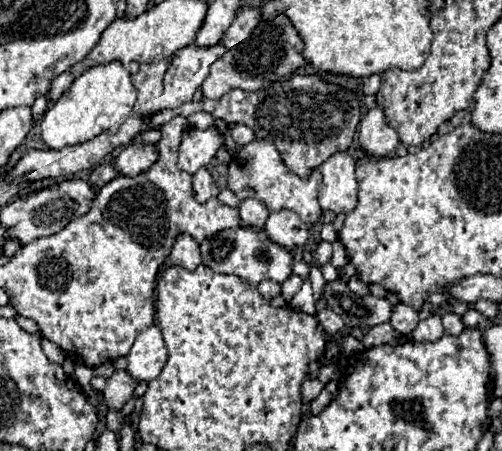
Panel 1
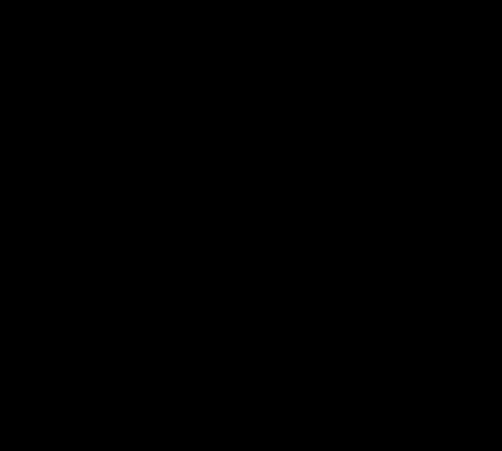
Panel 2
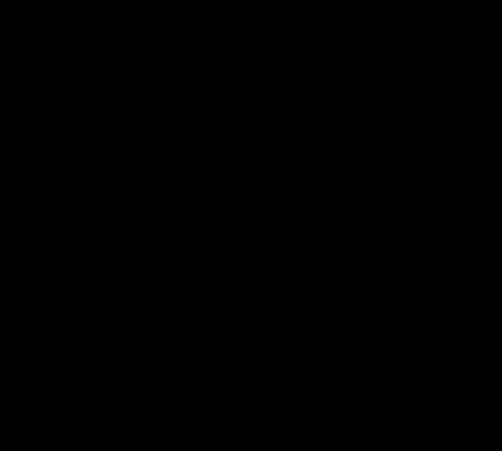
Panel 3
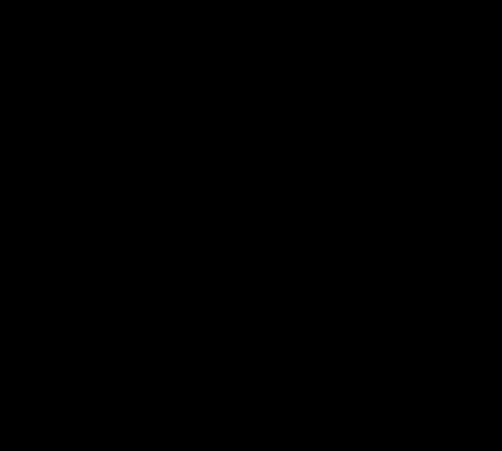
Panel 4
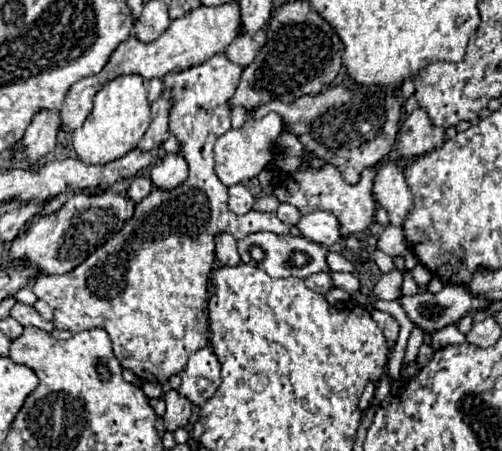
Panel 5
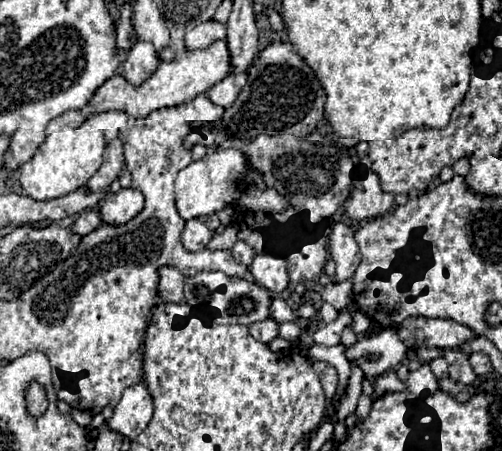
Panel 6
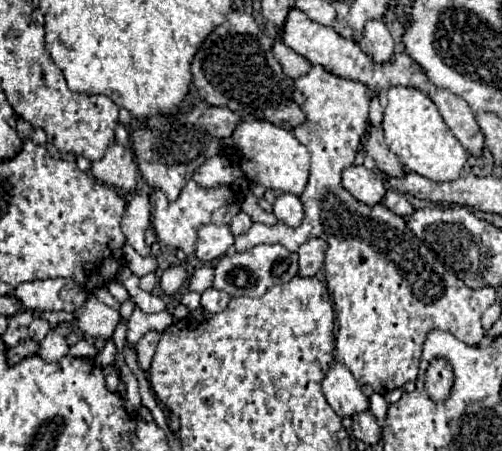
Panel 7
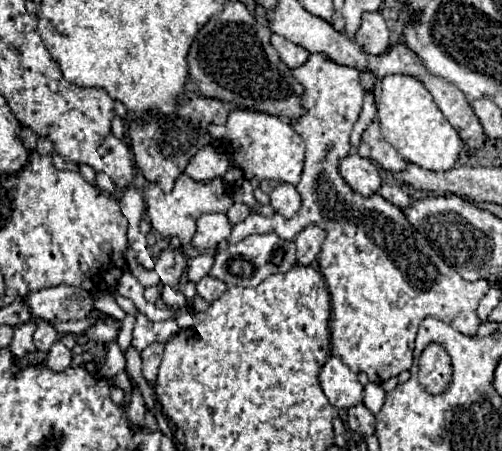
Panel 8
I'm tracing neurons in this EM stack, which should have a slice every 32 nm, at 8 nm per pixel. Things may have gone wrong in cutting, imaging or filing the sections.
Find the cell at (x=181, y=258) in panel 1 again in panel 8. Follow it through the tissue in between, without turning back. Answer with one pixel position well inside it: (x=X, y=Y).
(x=309, y=243)

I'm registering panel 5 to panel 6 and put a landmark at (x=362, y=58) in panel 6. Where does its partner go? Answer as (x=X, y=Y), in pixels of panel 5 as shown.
(x=376, y=5)

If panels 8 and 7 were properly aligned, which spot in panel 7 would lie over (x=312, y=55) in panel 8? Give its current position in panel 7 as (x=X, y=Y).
(x=317, y=65)

